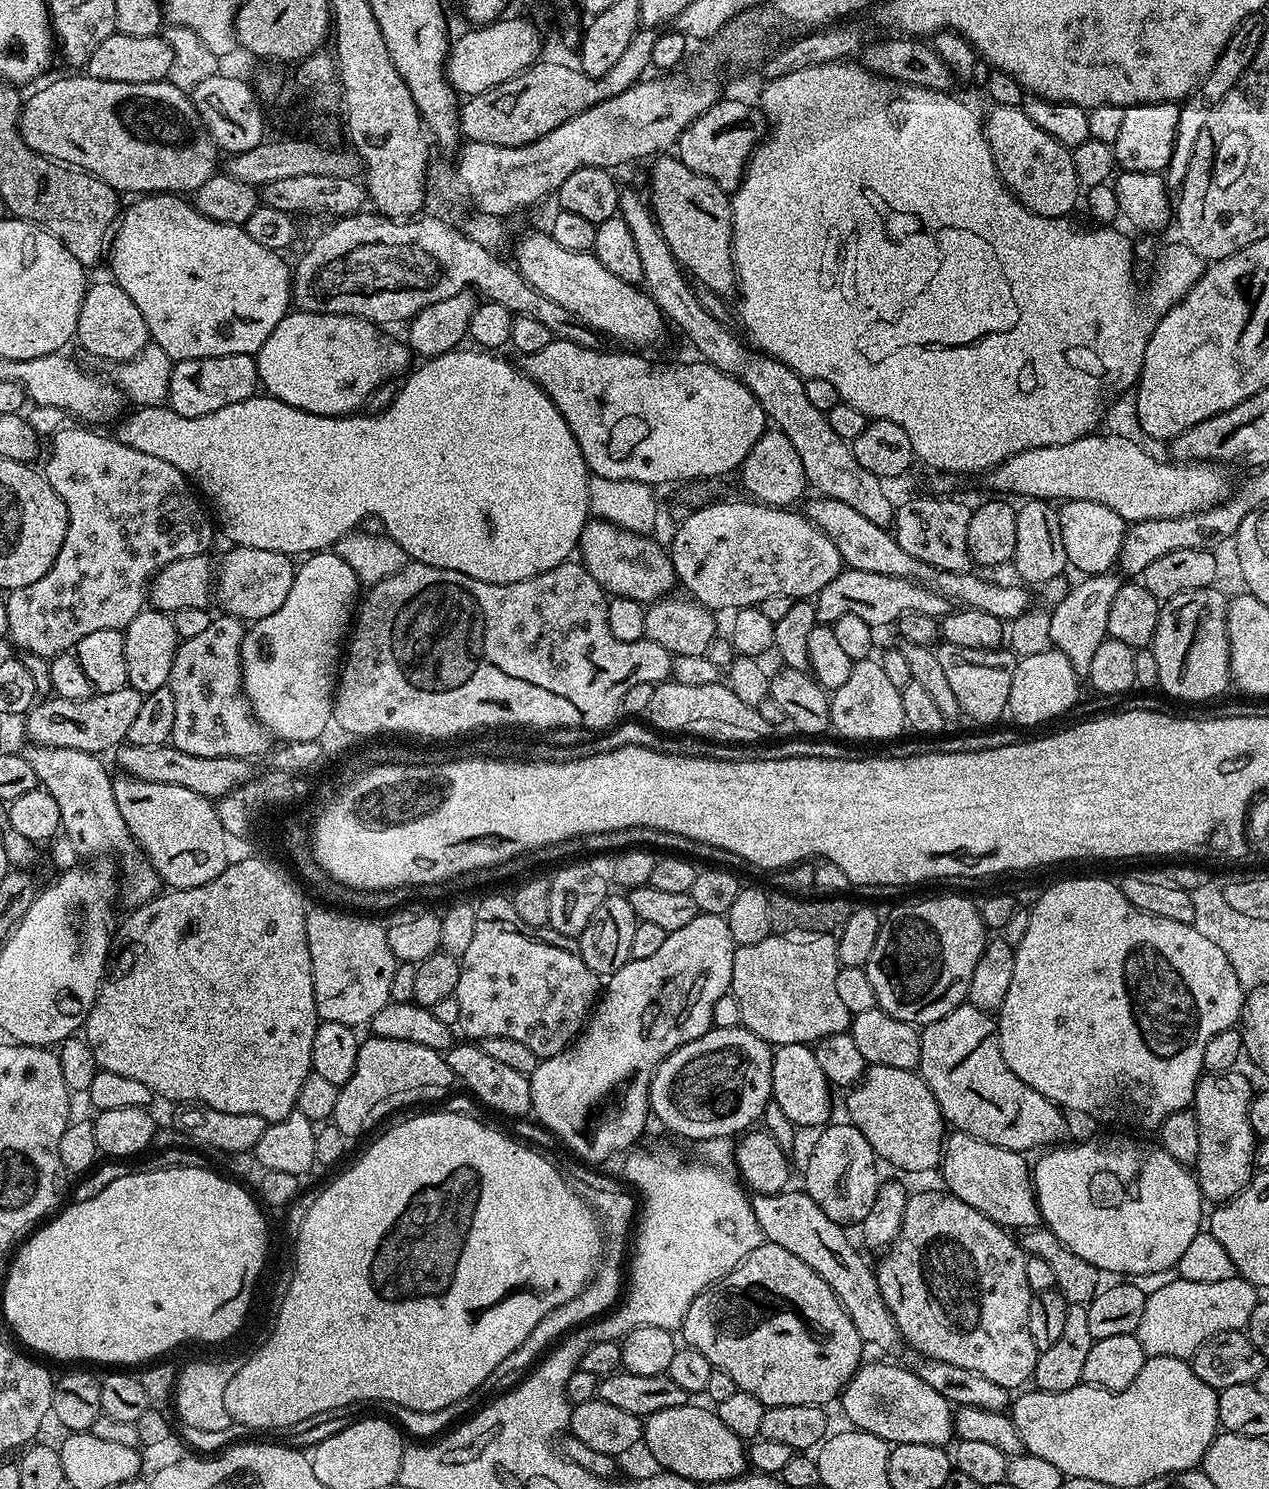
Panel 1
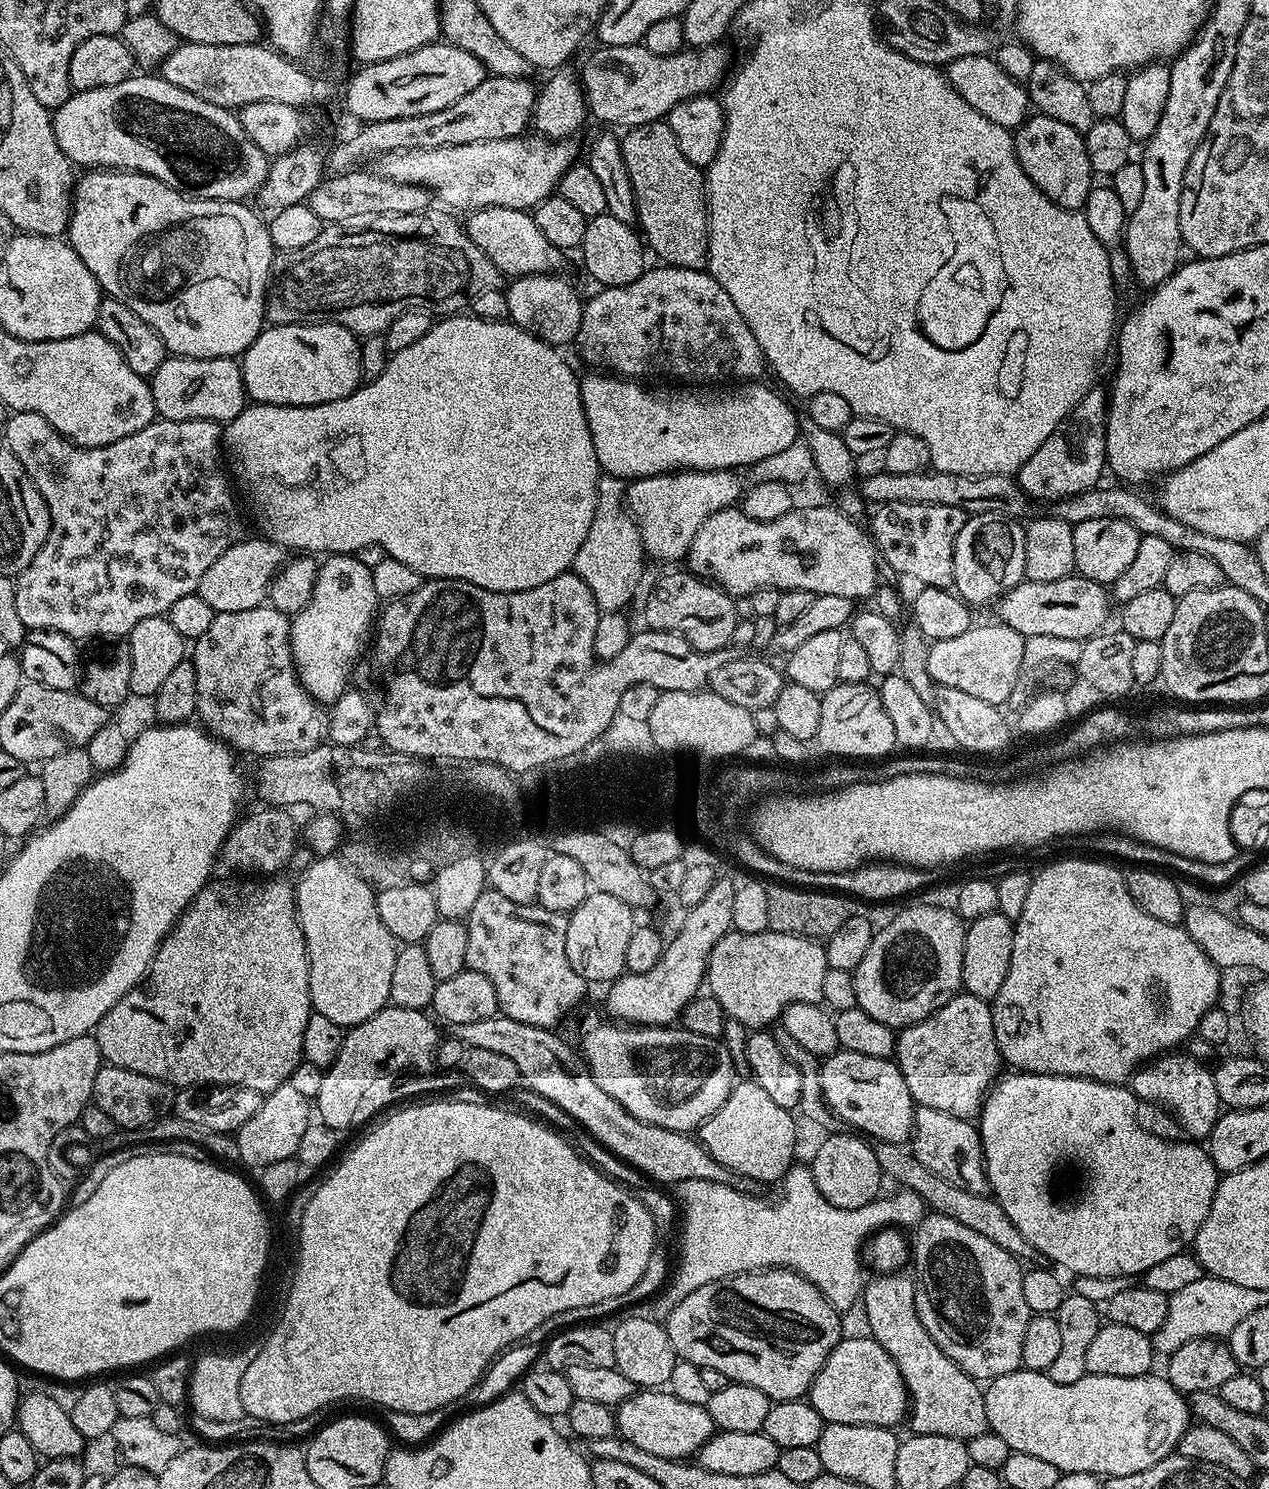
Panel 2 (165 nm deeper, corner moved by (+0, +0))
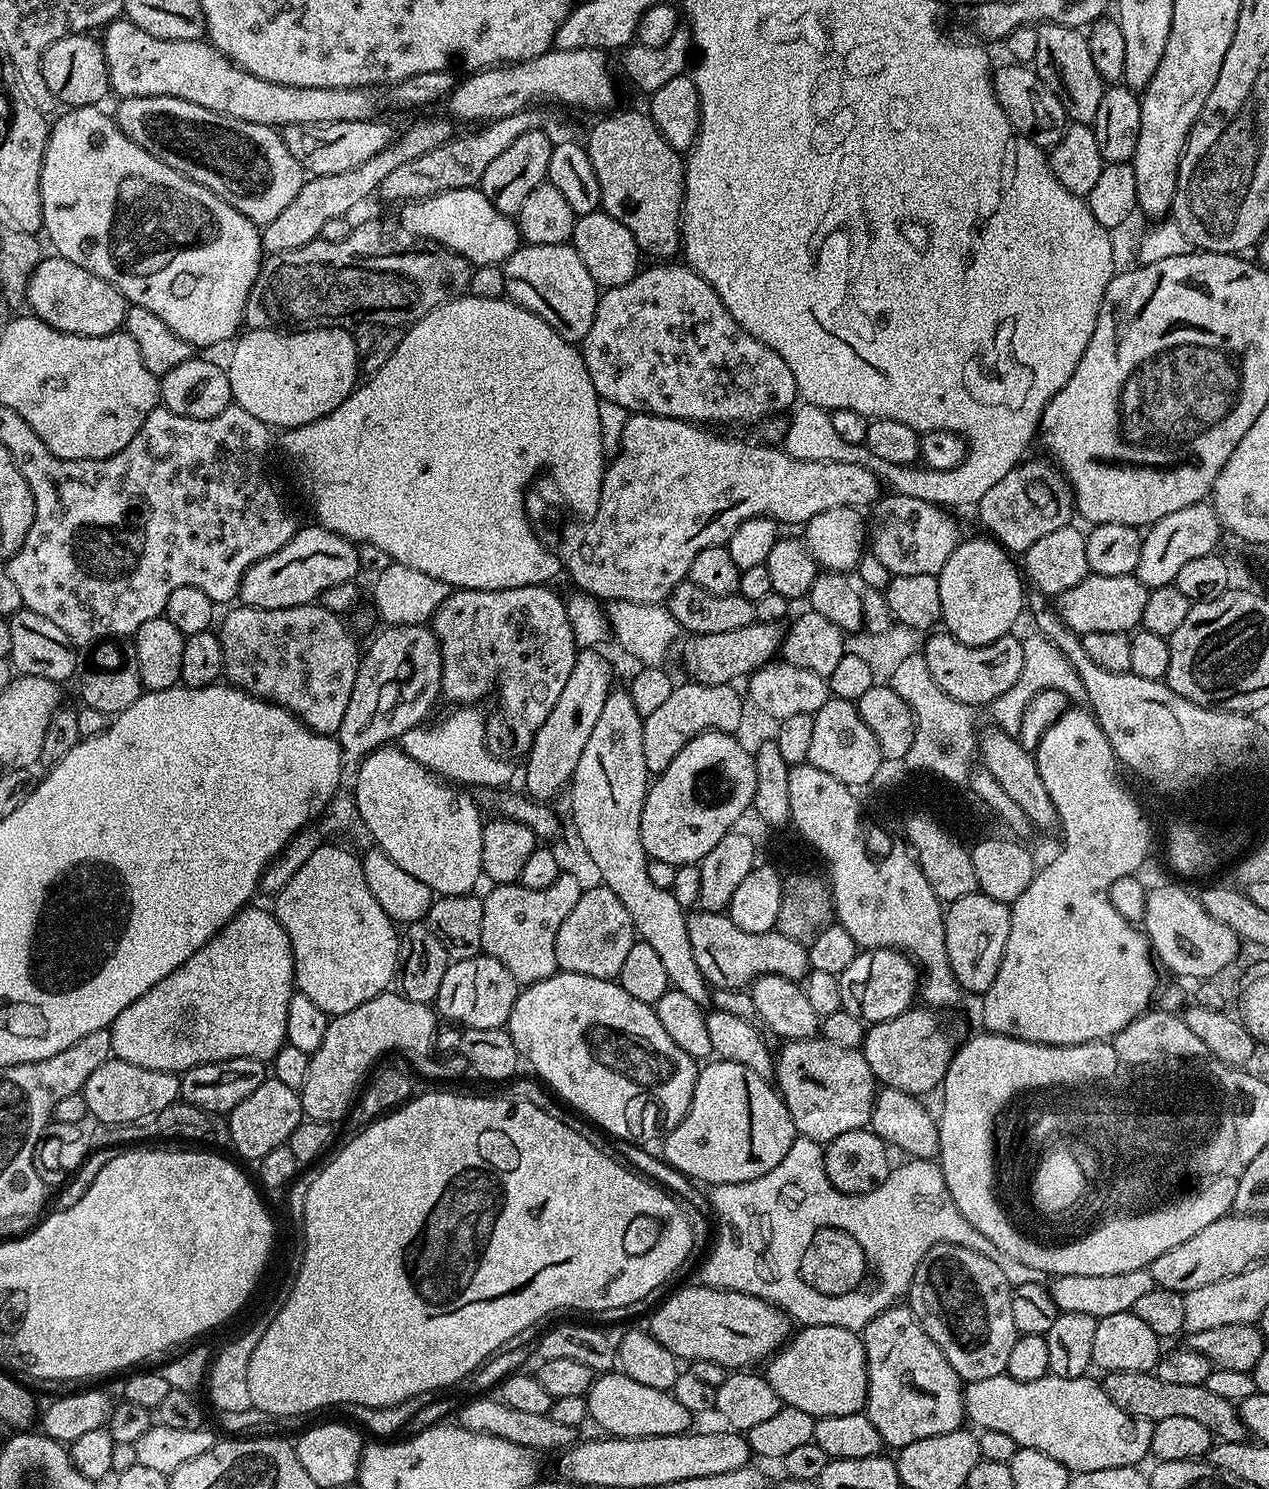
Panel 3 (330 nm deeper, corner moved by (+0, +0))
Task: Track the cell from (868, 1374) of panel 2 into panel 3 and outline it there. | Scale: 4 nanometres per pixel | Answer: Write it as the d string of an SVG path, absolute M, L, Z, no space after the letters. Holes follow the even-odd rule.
M817 1324L801 1327L767 1361L766 1367L768 1381L770 1386L774 1386L774 1394L778 1394L781 1405L806 1410L806 1414L817 1418L865 1411L868 1371L866 1350L859 1331Z

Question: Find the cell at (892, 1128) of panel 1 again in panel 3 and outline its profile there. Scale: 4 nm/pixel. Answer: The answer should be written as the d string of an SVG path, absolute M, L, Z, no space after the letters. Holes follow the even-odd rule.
M822 1038L789 1040L775 1061L774 1084L799 1135L826 1146L838 1134L871 1125L878 1081L860 1048L846 1050Z

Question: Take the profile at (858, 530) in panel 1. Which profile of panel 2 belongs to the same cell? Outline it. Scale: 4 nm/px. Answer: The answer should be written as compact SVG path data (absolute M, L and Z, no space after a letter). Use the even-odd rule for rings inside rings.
M1073 574L1054 582L1034 582L1025 578L1000 597L994 611L1000 615L997 616L999 623L1010 626L1010 630L1018 630L1024 637L1050 634L1054 638L1083 642L1107 625L1104 623L1108 620L1108 604L1110 592L1105 585Z

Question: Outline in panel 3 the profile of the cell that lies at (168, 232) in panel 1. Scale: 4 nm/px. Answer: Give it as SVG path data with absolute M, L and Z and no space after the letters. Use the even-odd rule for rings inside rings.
M93 106L65 111L65 116L57 115L55 117L57 120L54 120L48 133L48 145L40 175L40 193L42 194L42 214L44 215L43 231L48 232L49 242L56 247L53 248L55 255L66 258L70 262L74 262L74 266L82 266L82 270L90 270L90 274L110 282L110 286L117 288L129 305L137 304L158 314L158 318L162 318L162 322L166 322L166 326L170 326L170 330L174 330L174 334L178 334L178 338L182 338L186 343L192 345L193 349L212 348L215 344L226 343L225 345L227 345L241 331L244 324L246 298L250 294L250 286L254 286L260 273L261 229L241 212L234 210L234 206L230 206L225 200L215 196L206 186L178 174L178 170L166 166L166 162L154 158L154 154L142 150L142 146L138 146L138 142L134 142L125 135L117 127L115 119L109 113L107 116L102 109L103 107Z

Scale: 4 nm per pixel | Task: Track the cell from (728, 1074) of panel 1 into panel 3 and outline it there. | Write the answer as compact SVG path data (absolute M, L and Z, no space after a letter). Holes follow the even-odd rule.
M563 970L557 971L556 975L546 978L542 982L527 985L517 995L514 1006L510 1010L510 1018L506 1027L514 1046L520 1051L521 1057L526 1061L526 1064L529 1064L537 1072L535 1075L561 1101L564 1099L570 1107L577 1108L586 1119L593 1120L600 1128L605 1128L610 1134L609 1137L633 1142L648 1142L644 1140L656 1139L656 1141L659 1141L667 1136L670 1130L674 1130L674 1126L678 1126L678 1122L682 1122L682 1118L686 1118L686 1114L690 1110L690 1102L694 1094L696 1073L698 1071L697 1060L690 1054L686 1054L686 1050L682 1050L677 1046L670 1039L670 1034L666 1034L665 1028L662 1027L662 1022L658 1022L656 1009L653 1005L646 1002L638 1002L638 998L633 998L632 995L626 994L626 990L622 990L622 986L616 980L603 980L602 978L590 978L586 974L574 974Z

